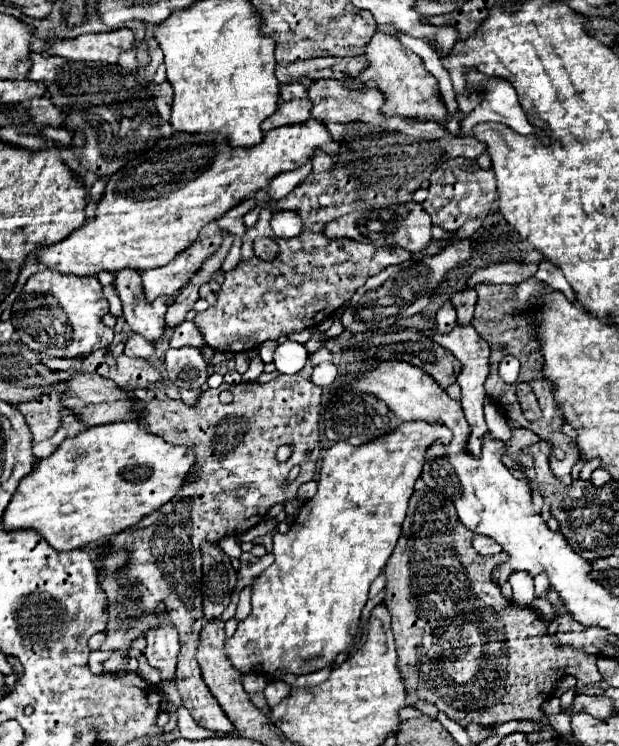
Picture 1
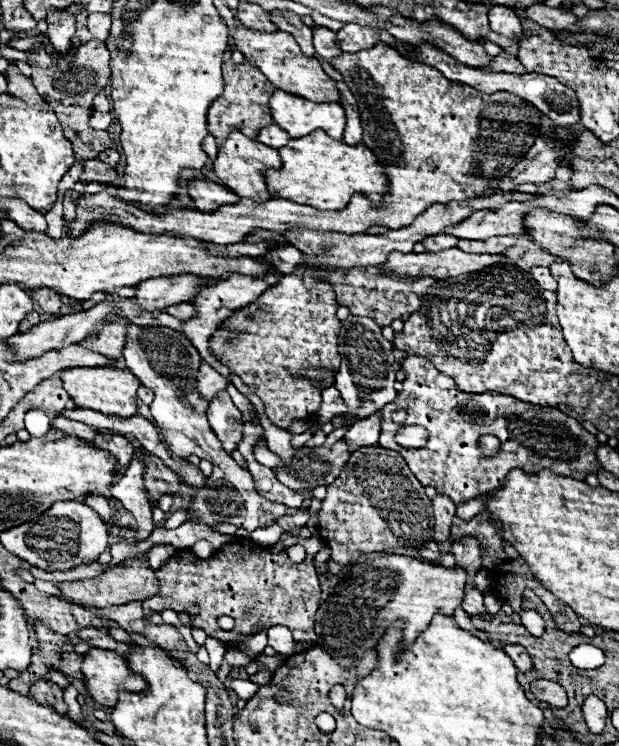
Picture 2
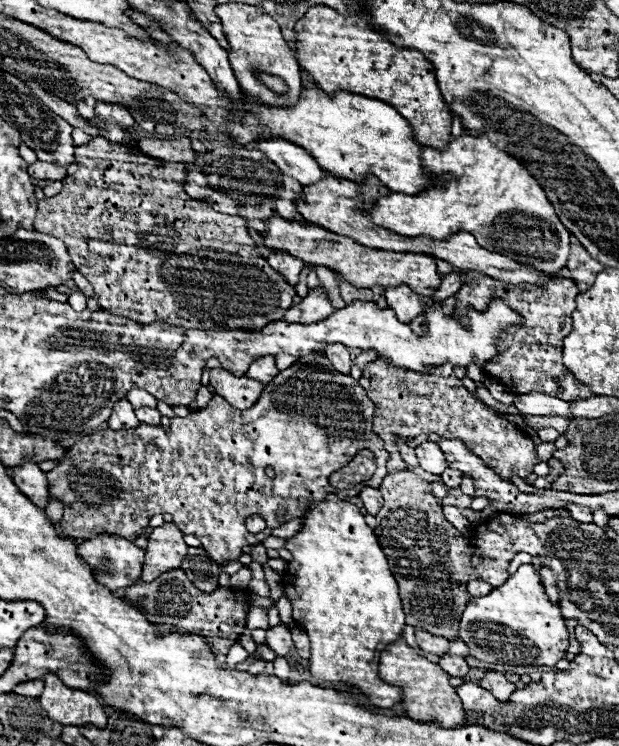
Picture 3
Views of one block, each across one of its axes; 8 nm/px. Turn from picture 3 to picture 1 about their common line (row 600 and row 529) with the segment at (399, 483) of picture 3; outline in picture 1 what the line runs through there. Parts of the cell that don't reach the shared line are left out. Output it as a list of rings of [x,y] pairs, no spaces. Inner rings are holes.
[[[414,492],[400,540],[384,568],[388,578],[384,604],[392,614],[398,670],[406,684],[406,706],[426,700],[462,726],[478,722],[496,728],[510,720],[540,720],[542,702],[550,698],[552,686],[562,676],[570,674],[586,686],[598,686],[602,680],[596,668],[596,656],[572,646],[560,648],[560,644],[548,636],[548,620],[538,616],[532,608],[520,608],[500,594],[490,574],[492,568],[504,560],[504,552],[490,558],[476,554],[472,548],[474,536],[460,524],[454,504],[450,500],[422,502],[422,498],[424,492]]]

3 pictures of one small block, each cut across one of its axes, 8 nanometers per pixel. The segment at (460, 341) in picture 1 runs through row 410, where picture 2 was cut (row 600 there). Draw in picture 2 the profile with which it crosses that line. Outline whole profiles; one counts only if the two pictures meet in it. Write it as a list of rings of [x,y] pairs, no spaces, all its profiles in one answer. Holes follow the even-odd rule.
[[[470,582],[467,586],[466,596],[464,596],[464,602],[461,604],[462,609],[469,616],[486,613],[483,593],[480,592],[480,590],[476,590],[472,582]]]

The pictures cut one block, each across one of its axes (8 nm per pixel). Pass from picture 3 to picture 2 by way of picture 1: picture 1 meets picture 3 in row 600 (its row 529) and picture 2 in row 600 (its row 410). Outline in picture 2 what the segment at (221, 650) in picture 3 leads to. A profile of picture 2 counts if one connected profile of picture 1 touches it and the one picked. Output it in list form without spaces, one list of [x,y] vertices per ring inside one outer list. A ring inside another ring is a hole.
[[[288,536],[282,540],[282,550],[278,554],[270,552],[270,546],[260,546],[250,538],[234,538],[230,544],[216,550],[208,560],[198,558],[192,550],[176,550],[174,556],[156,570],[160,580],[160,590],[156,596],[142,602],[144,618],[150,618],[154,612],[174,610],[190,614],[192,628],[202,628],[208,636],[218,638],[226,648],[238,648],[238,644],[270,626],[286,626],[296,634],[296,642],[314,644],[314,614],[320,606],[320,584],[314,570],[314,554],[322,548],[318,536],[312,538],[294,538]],[[294,544],[306,548],[306,560],[296,564],[288,558],[286,550]],[[198,606],[198,614],[192,614],[190,608]],[[218,616],[232,616],[236,626],[226,632],[216,624]]]

